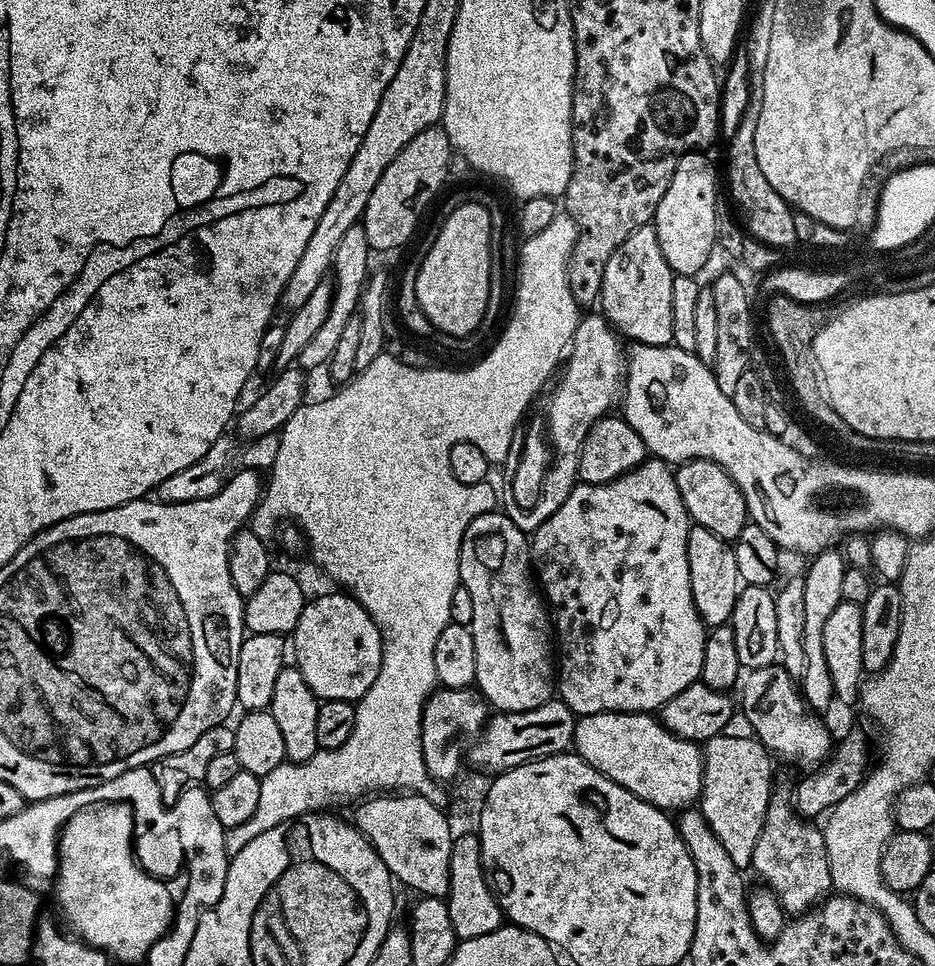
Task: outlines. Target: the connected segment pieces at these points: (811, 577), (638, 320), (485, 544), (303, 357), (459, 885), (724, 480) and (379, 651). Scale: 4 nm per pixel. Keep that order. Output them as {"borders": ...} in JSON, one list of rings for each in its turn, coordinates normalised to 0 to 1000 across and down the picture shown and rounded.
{"borders":[[[[887,569],[875,571],[867,577],[864,592],[859,593],[860,598],[860,626],[862,643],[862,660],[858,660],[858,673],[862,673],[862,694],[855,701],[853,711],[859,719],[861,730],[874,738],[881,739],[889,729],[892,729],[892,706],[888,706],[888,693],[883,689],[883,677],[879,669],[879,652],[883,643],[901,621],[901,594],[909,586],[903,578],[902,570]]],[[[697,232],[687,234],[652,263],[648,284],[644,284],[644,300],[640,319],[664,349],[681,356],[719,355],[719,318],[717,296],[720,283],[714,269],[708,267],[704,242]]],[[[523,528],[503,545],[492,566],[492,602],[507,619],[504,644],[507,677],[511,681],[509,707],[514,720],[532,738],[561,737],[591,724],[597,708],[597,683],[593,678],[593,646],[583,618],[571,599],[566,556],[538,530]]],[[[388,231],[374,234],[374,238],[370,238],[370,243],[366,245],[366,251],[361,251],[361,259],[357,259],[353,278],[353,286],[357,291],[353,325],[349,325],[349,333],[344,333],[344,339],[337,344],[336,350],[332,350],[327,358],[323,358],[319,377],[326,386],[334,387],[337,381],[345,382],[350,378],[366,350],[366,341],[370,339],[370,333],[374,333],[374,329],[382,326],[385,304],[389,301],[396,285],[394,265],[396,266],[396,258]]],[[[489,864],[484,869],[481,884],[481,917],[477,931],[481,942],[481,959],[486,959],[489,974],[516,971],[516,967],[524,967],[537,960],[535,935],[520,910],[518,894],[513,890],[512,864]]],[[[734,476],[722,486],[722,490],[725,511],[729,511],[729,520],[736,529],[737,539],[745,547],[759,549],[759,553],[768,553],[768,557],[780,561],[787,560],[789,553],[794,553],[796,546],[802,541],[802,535],[794,507],[789,507],[789,503],[781,495],[779,488],[761,476]]],[[[375,616],[342,617],[339,621],[330,620],[317,645],[317,653],[311,655],[310,671],[317,674],[314,689],[327,702],[327,710],[343,726],[375,725],[384,727],[396,714],[400,702],[404,702],[406,686],[411,680],[411,668],[406,661],[406,651],[396,640],[394,633],[378,621]]]]}

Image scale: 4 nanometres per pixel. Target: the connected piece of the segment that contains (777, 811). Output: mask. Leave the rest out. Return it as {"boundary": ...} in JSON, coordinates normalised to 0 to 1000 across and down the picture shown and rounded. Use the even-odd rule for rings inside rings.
{"boundary":[[[827,819],[802,899],[817,910],[814,912],[828,924],[843,946],[863,944],[891,922],[881,863],[871,854],[851,840],[844,821]]]}

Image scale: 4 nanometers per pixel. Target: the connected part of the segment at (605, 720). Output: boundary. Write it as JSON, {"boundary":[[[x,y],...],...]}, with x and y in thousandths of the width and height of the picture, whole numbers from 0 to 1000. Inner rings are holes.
{"boundary":[[[645,737],[621,741],[614,752],[612,774],[615,782],[621,783],[635,797],[648,805],[661,810],[674,822],[695,830],[701,836],[711,839],[736,839],[748,829],[752,818],[753,781],[750,771],[743,766],[735,766],[721,760],[701,740],[691,737]]]}

